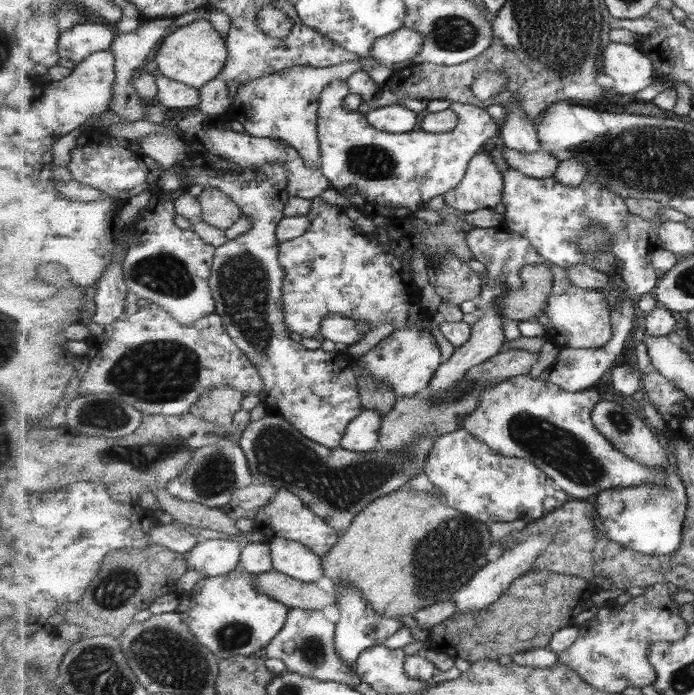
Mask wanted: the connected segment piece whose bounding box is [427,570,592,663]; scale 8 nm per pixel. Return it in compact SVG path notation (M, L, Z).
M531 570L514 581L511 588L487 608L467 613L456 612L450 619L428 630L427 640L431 648L436 651L441 650L469 663L487 659L498 660L503 654L512 656L536 648L545 648L558 630L569 625L576 625L575 616L585 609L583 592L591 585L591 582L580 576L564 575L547 570Z

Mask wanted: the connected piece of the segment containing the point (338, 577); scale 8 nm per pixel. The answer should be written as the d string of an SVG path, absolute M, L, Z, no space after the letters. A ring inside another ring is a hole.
M403 488L381 496L359 513L333 548L323 557L325 576L334 584L347 582L363 592L369 604L387 618L413 616L415 612L439 602L451 601L451 596L465 586L475 573L489 564L487 552L494 544L490 524L471 517L446 504L433 492Z

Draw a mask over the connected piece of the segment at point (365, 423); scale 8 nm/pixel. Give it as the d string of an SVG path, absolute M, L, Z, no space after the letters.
M364 409L347 427L342 440L342 447L347 450L365 454L377 451L379 447L379 428L383 415L375 409Z

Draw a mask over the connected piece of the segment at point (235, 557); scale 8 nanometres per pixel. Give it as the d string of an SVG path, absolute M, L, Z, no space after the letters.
M234 539L201 540L191 552L185 554L187 566L197 570L203 578L225 576L240 568L241 542Z

